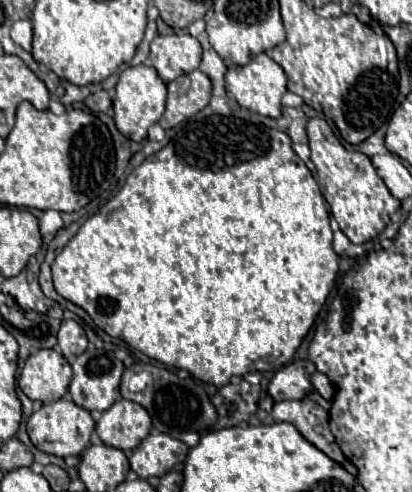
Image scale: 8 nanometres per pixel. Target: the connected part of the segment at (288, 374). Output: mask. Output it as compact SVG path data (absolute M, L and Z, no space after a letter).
M294 360L286 364L282 370L274 374L274 378L268 384L268 392L274 398L274 402L282 400L302 400L308 392L312 392L310 376L316 372L314 362L310 360Z

